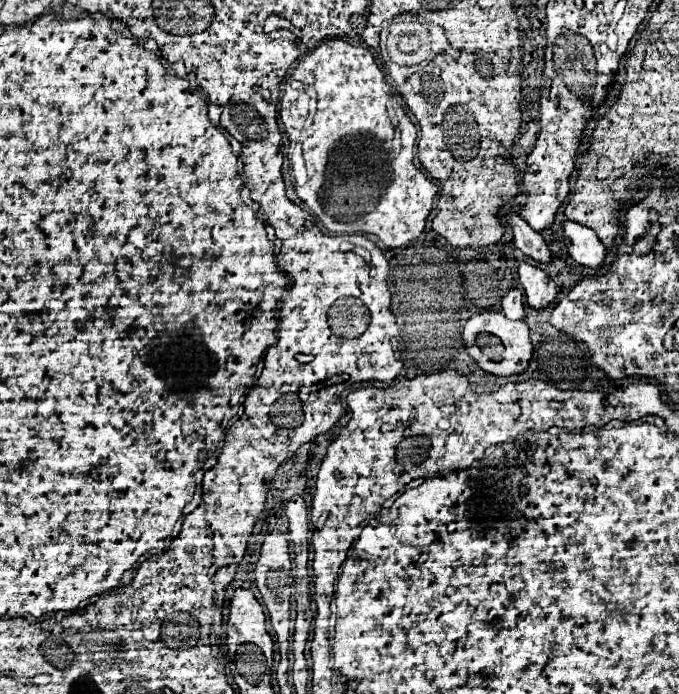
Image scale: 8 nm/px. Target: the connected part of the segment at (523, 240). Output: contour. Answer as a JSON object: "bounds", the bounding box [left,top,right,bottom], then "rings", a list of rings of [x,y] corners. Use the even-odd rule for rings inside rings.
{"bounds":[507,213,551,263],"rings":[[[509,213],[507,221],[513,229],[513,241],[515,241],[517,249],[521,249],[527,257],[535,259],[537,263],[551,261],[551,251],[549,251],[545,239],[537,231],[533,231],[517,213]]]}

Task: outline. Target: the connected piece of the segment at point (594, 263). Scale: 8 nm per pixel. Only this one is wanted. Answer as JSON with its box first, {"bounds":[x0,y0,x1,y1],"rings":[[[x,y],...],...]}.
{"bounds":[565,221,605,269],"rings":[[[567,221],[565,223],[565,245],[569,249],[569,255],[583,267],[589,269],[601,269],[605,263],[605,247],[591,231],[589,227],[583,227],[579,223]]]}

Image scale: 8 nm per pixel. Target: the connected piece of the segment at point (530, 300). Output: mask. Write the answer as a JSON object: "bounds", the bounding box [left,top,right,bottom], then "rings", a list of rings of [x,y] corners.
{"bounds":[519,263,559,309],"rings":[[[519,263],[519,281],[525,289],[527,305],[533,309],[549,307],[559,293],[559,289],[551,281],[551,277],[545,271],[541,271],[529,263]]]}

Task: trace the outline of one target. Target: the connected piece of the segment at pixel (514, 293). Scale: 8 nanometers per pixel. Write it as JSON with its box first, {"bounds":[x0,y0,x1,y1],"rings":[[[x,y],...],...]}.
{"bounds":[501,289,525,321],"rings":[[[511,289],[507,291],[507,295],[501,299],[501,307],[503,307],[503,315],[507,319],[519,321],[525,319],[525,311],[523,311],[523,293],[519,289]]]}

